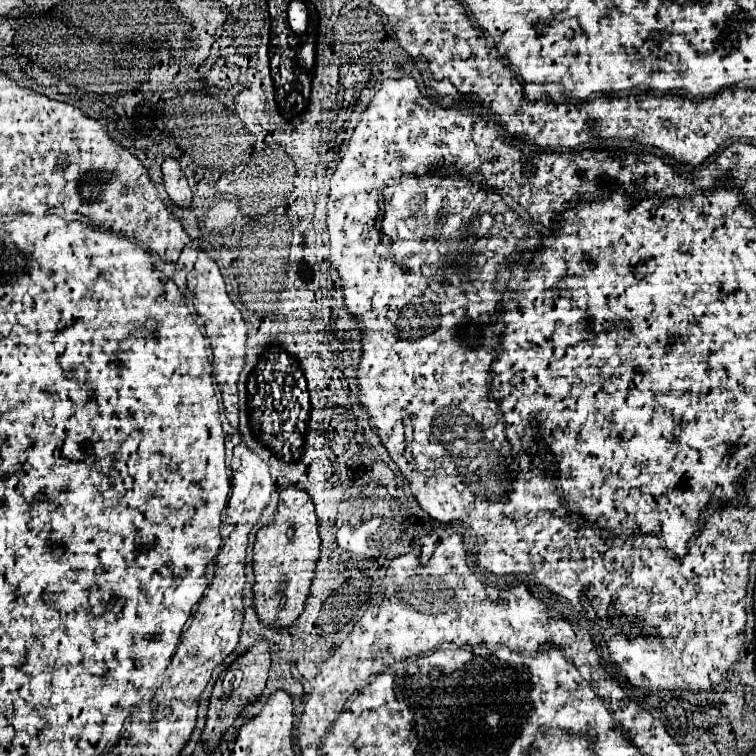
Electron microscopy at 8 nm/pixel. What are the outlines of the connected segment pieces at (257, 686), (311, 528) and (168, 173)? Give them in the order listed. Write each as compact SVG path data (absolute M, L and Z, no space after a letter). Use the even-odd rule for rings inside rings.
M258 639L250 651L238 655L220 673L220 679L216 681L212 697L210 697L210 709L208 709L206 727L204 727L204 733L202 733L202 741L204 741L204 745L206 745L208 751L214 749L214 745L220 741L220 737L224 735L224 731L240 715L242 707L262 695L266 679L268 679L268 671L270 671L270 647L268 647L268 639Z
M286 485L280 491L280 501L276 507L274 521L256 533L256 543L254 543L254 559L252 559L256 575L254 601L256 601L256 613L264 623L268 623L270 627L286 627L294 623L308 597L318 557L320 557L320 537L318 537L318 521L312 497L306 493L306 489L300 489L298 485ZM290 525L294 525L296 529L292 539L288 539L286 535L286 529ZM282 577L286 577L290 593L280 595L278 585Z
M166 157L162 163L162 173L164 173L164 187L166 187L166 193L172 199L172 203L176 203L180 207L190 205L192 191L188 187L188 181L182 173L180 163L174 157Z

